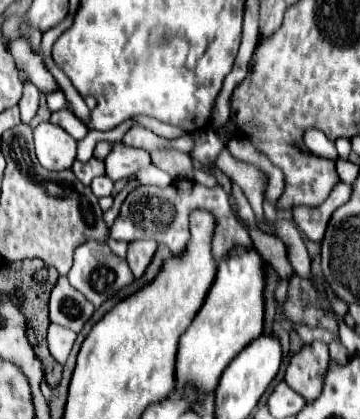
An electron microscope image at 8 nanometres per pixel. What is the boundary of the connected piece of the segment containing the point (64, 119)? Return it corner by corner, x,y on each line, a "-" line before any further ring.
61,109
61,111
55,111
51,113
51,119
49,119
53,125
59,125
61,129
65,129
73,139
83,139
87,135
87,127
81,127
81,121
79,117
75,117
73,113
69,113
67,109

